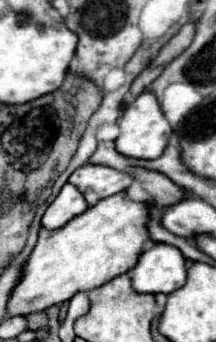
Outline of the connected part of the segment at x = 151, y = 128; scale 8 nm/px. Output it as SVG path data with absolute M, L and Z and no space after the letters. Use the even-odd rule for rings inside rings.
M143 91L131 105L127 105L123 109L123 115L119 119L119 137L115 139L115 149L125 155L125 157L133 157L133 159L157 159L165 147L167 147L167 139L173 133L171 125L167 123L155 95L151 91Z

